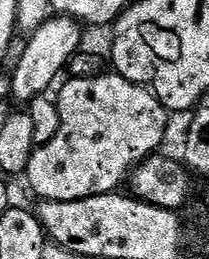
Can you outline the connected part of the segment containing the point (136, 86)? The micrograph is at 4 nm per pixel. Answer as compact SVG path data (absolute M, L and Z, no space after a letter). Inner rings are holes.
M105 73L102 75L88 76L83 79L67 78L67 83L61 84L62 92L56 95L56 102L60 109L60 130L56 133L56 137L52 137L52 141L48 141L42 147L35 147L32 157L28 161L24 172L24 179L30 182L30 187L39 196L39 200L45 201L51 199L52 201L76 201L84 197L92 197L93 195L108 195L119 190L118 187L127 182L131 171L134 170L138 164L145 161L149 155L155 154L159 150L161 143L164 141L164 129L168 112L158 98L154 96L154 92L148 87L143 87L141 83L133 83L128 81L124 76L117 73Z

